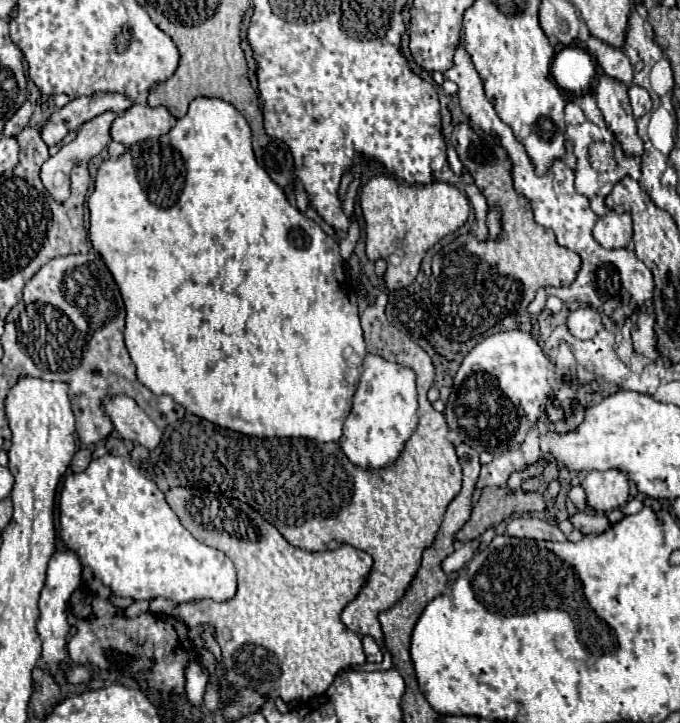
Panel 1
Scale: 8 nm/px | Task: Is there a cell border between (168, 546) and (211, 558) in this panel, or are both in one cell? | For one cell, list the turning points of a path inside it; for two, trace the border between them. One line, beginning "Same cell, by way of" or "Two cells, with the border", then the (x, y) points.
Same cell, by way of (190, 551)

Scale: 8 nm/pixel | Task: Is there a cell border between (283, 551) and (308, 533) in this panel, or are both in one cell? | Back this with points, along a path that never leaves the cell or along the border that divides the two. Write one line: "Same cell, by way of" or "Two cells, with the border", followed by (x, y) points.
Two cells, with the border (263, 517), (268, 523), (271, 523), (278, 529), (282, 537), (290, 545), (305, 549), (306, 551), (332, 550), (338, 545), (347, 544)

